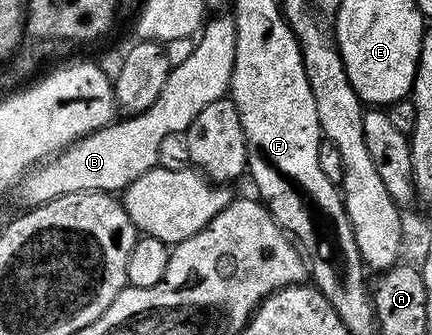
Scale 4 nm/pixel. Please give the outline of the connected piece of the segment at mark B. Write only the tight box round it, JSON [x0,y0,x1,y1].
[16,16,236,206]

